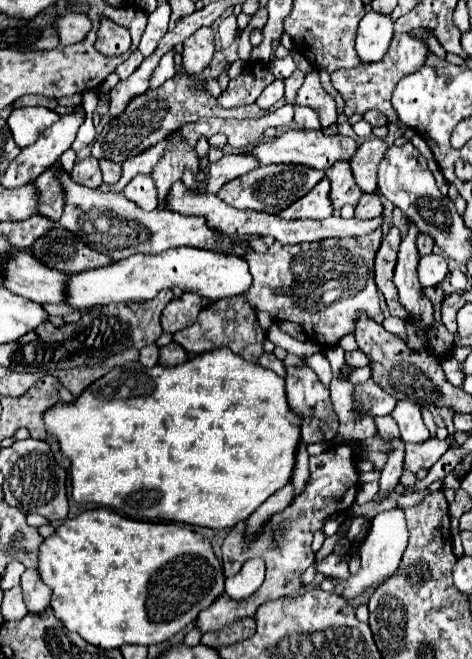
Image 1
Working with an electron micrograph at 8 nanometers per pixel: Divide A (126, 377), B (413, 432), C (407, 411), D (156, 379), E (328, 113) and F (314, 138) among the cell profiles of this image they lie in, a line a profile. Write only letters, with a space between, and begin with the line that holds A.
A D
B C
E
F

